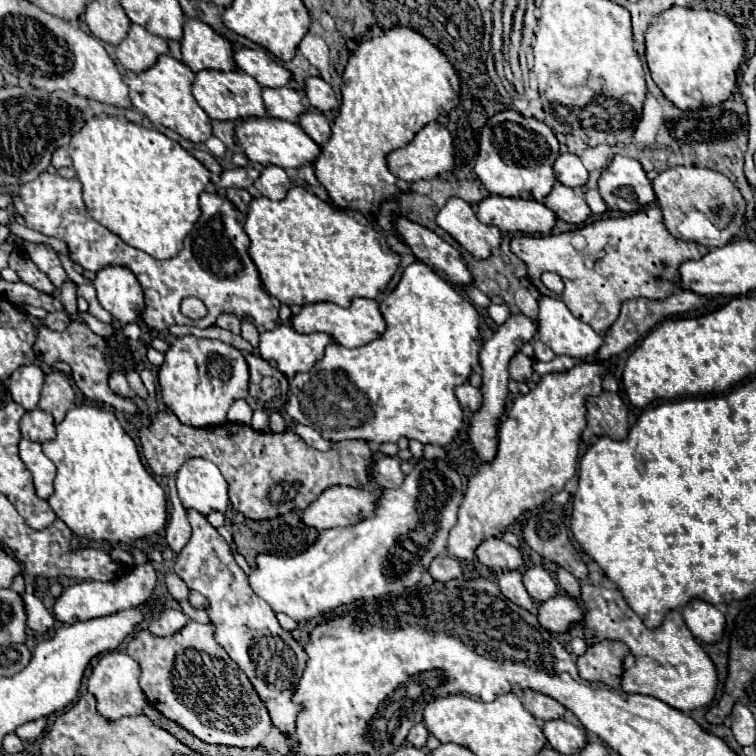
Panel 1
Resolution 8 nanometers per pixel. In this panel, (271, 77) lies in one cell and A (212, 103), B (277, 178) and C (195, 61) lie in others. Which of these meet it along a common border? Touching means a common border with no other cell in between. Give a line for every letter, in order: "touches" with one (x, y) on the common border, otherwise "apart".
A: touches (250, 75)
B: apart
C: touches (233, 59)

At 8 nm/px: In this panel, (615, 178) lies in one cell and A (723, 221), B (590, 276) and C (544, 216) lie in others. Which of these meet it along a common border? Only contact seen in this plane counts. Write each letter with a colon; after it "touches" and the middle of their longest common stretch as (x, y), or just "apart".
A: touches (653, 191)
B: touches (639, 208)
C: apart

